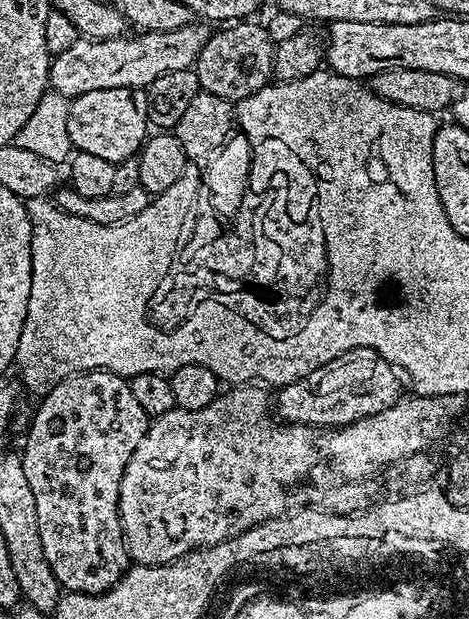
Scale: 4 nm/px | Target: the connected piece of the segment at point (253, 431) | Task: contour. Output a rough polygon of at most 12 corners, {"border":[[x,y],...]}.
{"border":[[261,387],[174,405],[121,482],[132,538],[219,543],[328,489]]}

